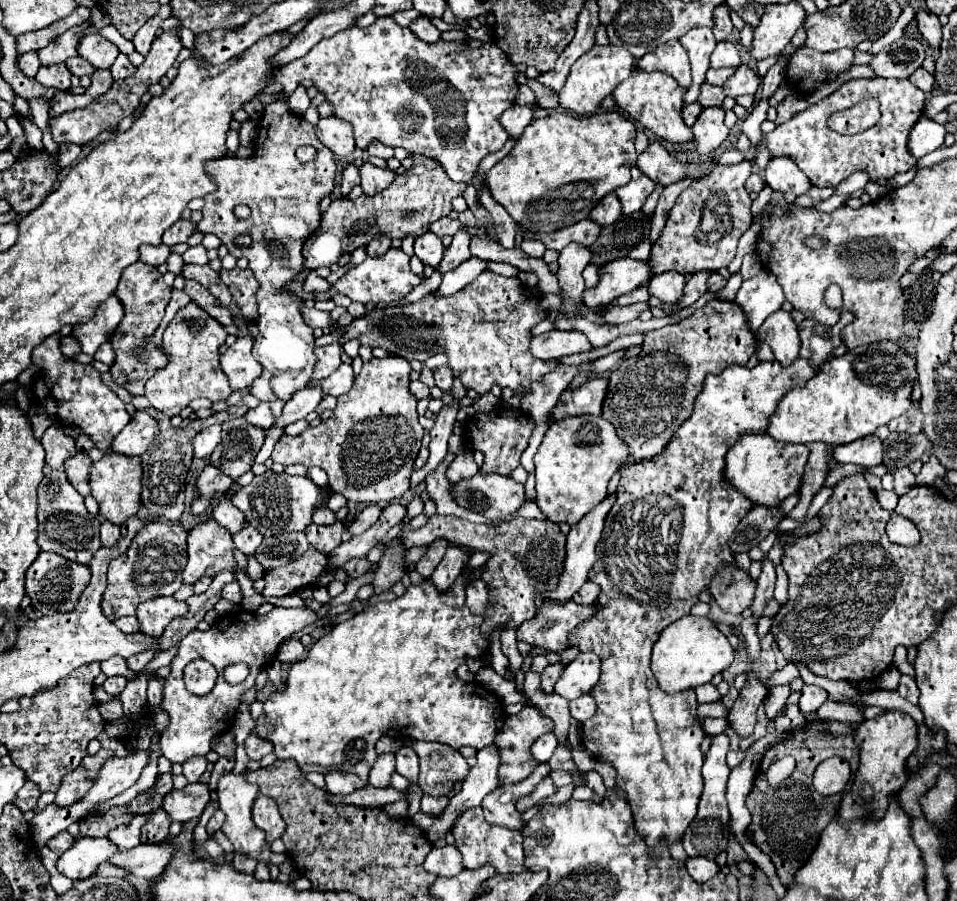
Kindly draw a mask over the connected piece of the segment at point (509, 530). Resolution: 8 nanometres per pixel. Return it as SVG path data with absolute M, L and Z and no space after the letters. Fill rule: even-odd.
M433 515L425 527L401 533L401 541L405 547L427 545L439 537L445 537L451 543L473 547L475 551L491 553L489 561L477 569L479 579L483 579L489 587L489 607L485 607L485 621L481 625L481 631L489 637L493 627L497 625L517 629L523 621L533 619L537 611L535 595L539 593L541 597L545 597L547 591L553 591L553 587L557 587L561 567L565 563L567 537L561 533L559 525L551 521L513 519L501 525L477 525L457 517Z

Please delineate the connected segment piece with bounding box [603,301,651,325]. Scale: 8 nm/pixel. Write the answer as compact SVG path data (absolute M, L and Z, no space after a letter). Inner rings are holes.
M649 301L645 303L633 303L633 305L627 305L627 307L609 307L605 313L603 313L603 319L609 321L609 323L627 323L627 321L633 321L637 319L643 311L649 311L651 305Z

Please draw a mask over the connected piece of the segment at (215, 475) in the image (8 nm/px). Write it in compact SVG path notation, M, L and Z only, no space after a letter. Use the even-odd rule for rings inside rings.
M207 463L205 469L203 469L203 473L197 479L199 497L195 499L195 503L191 507L191 513L193 515L201 515L203 511L207 511L209 505L211 505L211 499L215 495L225 493L231 485L233 485L233 481L229 481L227 475L221 475L221 471L217 471L217 467L213 467L211 463Z

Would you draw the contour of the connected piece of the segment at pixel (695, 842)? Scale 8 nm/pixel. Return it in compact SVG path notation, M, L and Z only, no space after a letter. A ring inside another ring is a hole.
M725 731L713 735L711 747L705 753L705 761L703 761L703 767L701 767L705 787L703 787L703 795L701 795L701 801L699 801L699 813L683 835L683 849L689 857L703 855L707 859L715 859L717 853L727 847L727 841L729 841L729 827L727 827L729 811L727 811L727 801L725 801L725 783L727 783L727 777L729 777L729 771L731 771L725 763L727 751L729 751L729 735Z

